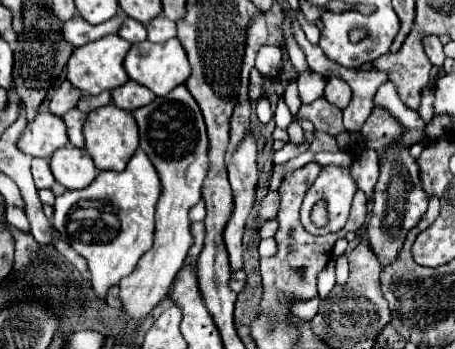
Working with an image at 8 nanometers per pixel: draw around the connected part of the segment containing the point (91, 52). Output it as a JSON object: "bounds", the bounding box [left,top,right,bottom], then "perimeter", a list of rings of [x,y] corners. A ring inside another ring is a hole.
{"bounds":[66,35,130,95],"perimeter":[[[106,35],[98,41],[76,47],[72,57],[68,59],[66,77],[74,87],[82,89],[88,95],[98,95],[106,89],[116,89],[118,85],[124,85],[128,81],[128,73],[124,69],[124,57],[126,57],[128,49],[130,49],[128,41],[120,39],[118,35]]]}

